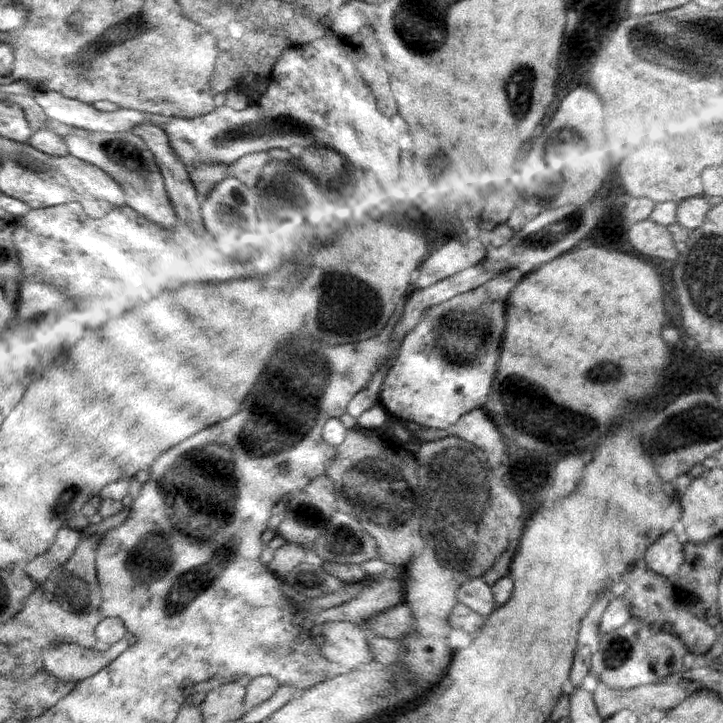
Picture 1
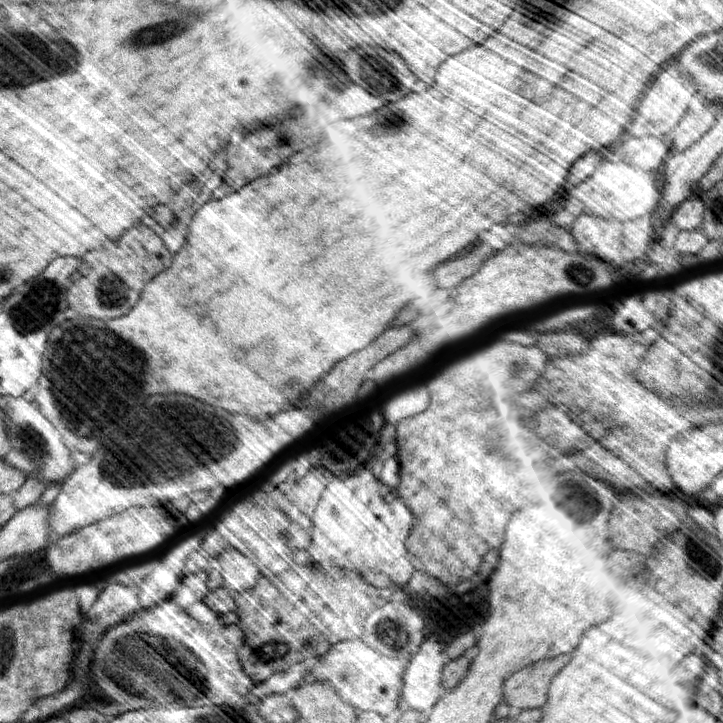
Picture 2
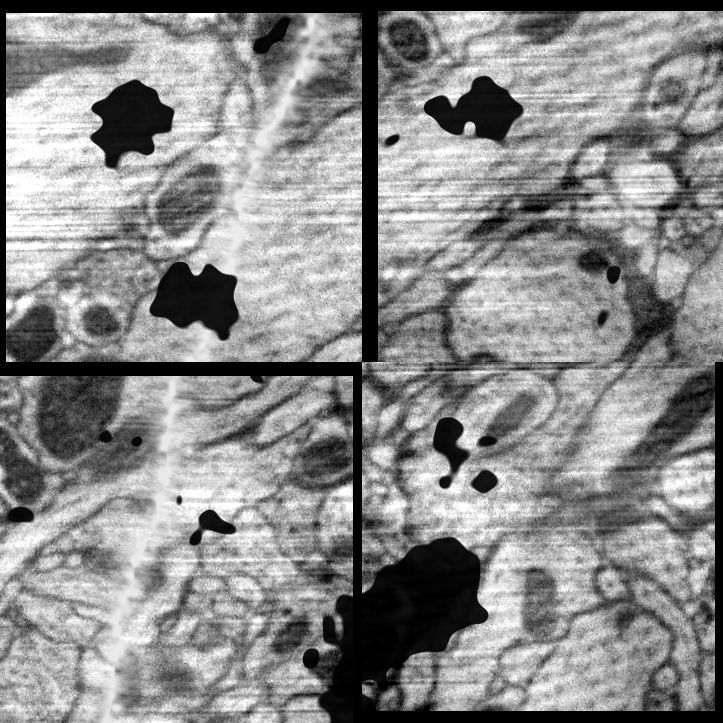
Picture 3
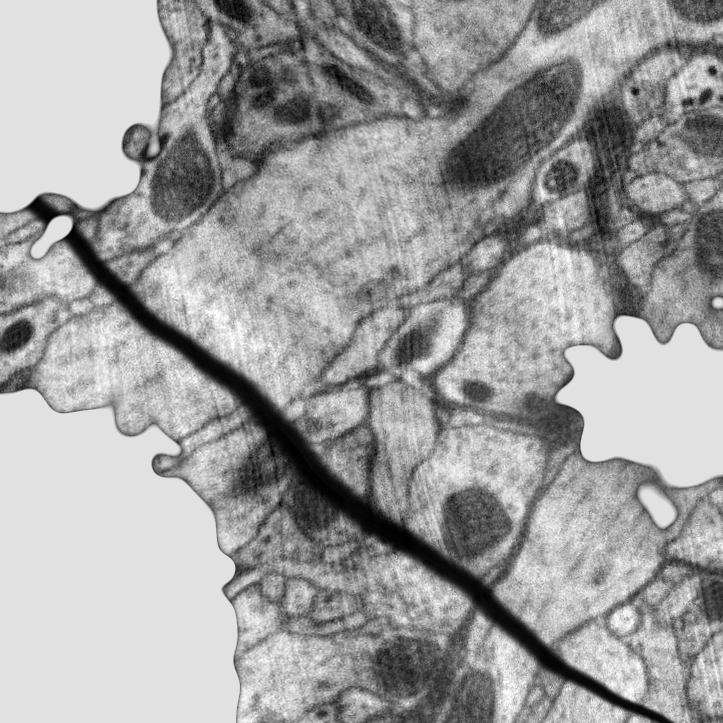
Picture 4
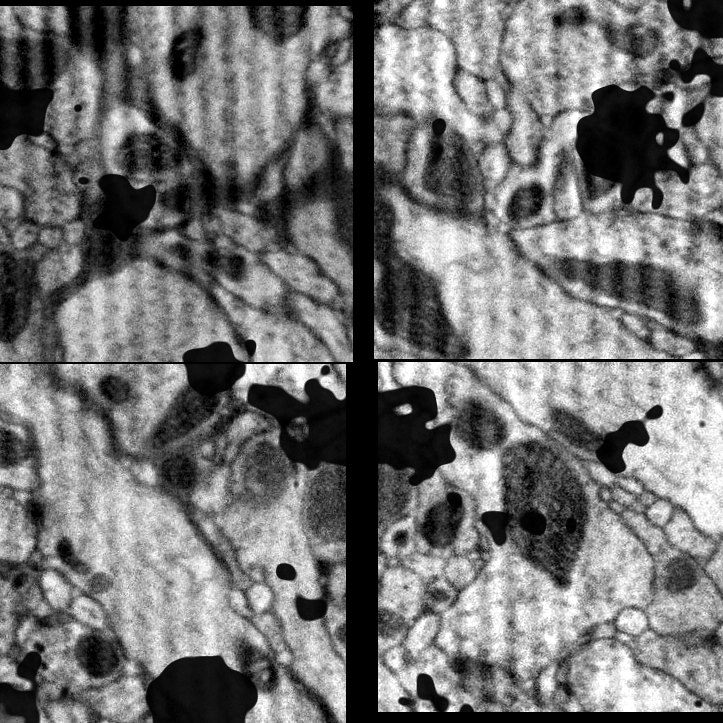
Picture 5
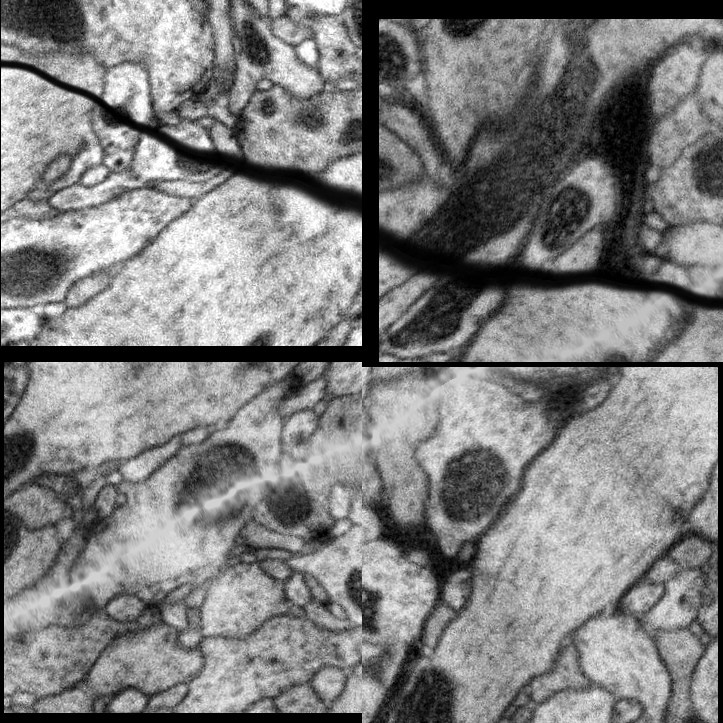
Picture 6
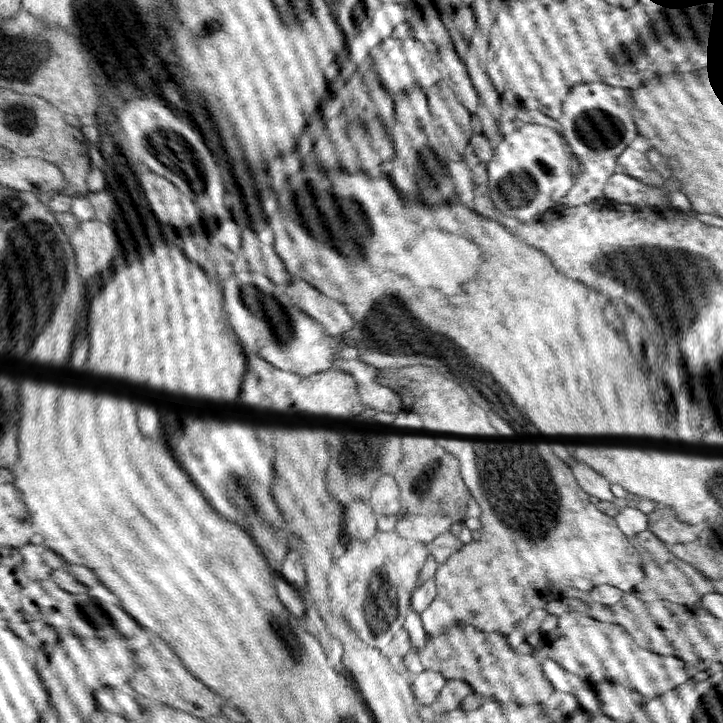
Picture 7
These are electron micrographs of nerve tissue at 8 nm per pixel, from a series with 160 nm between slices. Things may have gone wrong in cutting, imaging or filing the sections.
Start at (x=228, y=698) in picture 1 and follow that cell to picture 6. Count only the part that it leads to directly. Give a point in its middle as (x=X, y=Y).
(x=301, y=703)

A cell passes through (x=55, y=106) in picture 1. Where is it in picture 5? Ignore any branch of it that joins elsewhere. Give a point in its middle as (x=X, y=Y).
(x=525, y=199)

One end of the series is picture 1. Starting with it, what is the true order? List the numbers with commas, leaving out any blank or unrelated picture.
1, 5, 7, 6, 4, 3, 2

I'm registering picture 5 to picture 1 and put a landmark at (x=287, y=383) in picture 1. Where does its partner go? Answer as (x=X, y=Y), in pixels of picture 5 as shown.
(x=477, y=376)

